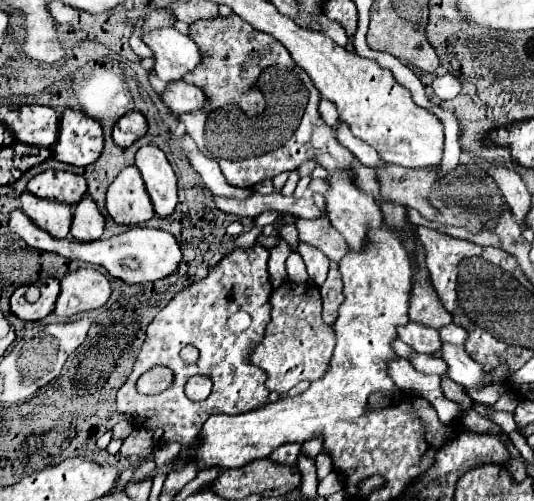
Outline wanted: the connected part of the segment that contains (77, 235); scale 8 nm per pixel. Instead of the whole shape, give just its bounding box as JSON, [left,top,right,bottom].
[72,195,104,241]

